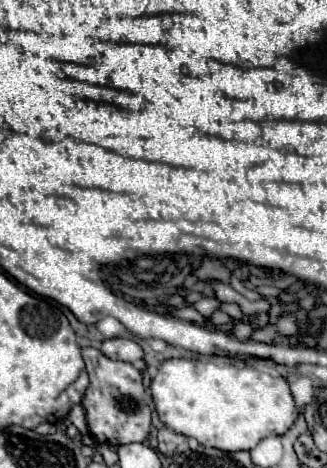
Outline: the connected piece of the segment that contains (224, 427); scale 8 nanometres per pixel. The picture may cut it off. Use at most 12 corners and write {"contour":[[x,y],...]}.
{"contour":[[166,359],[160,421],[204,447],[250,451],[298,407],[284,377]]}

